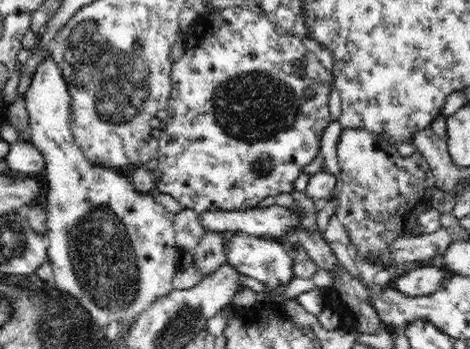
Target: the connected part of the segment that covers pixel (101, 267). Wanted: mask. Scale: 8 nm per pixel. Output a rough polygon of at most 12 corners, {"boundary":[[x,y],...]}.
{"boundary":[[51,55],[27,78],[47,260],[99,327],[175,290],[173,219],[73,140]]}

